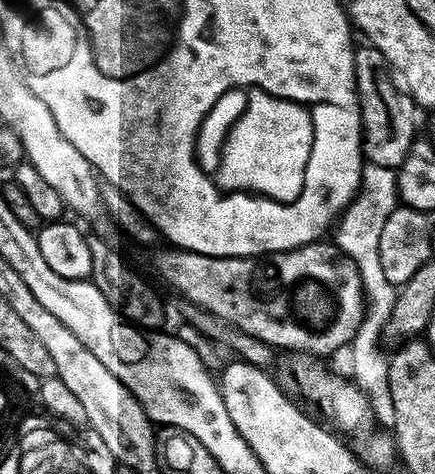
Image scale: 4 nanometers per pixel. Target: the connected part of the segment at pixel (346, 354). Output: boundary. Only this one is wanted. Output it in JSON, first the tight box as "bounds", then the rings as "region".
{"bounds":[328,162,400,415],"region":[[[369,162],[365,164],[360,178],[360,187],[352,203],[337,222],[336,230],[338,231],[334,236],[336,246],[354,261],[359,271],[364,291],[365,310],[358,333],[350,343],[339,346],[328,357],[328,364],[332,371],[344,379],[351,380],[362,389],[371,403],[373,414],[376,415],[380,414],[381,410],[387,412],[392,404],[389,393],[388,359],[380,354],[382,349],[378,341],[380,337],[383,338],[389,315],[393,311],[397,288],[395,284],[387,280],[386,273],[383,272],[378,246],[387,218],[400,203],[396,172],[395,168],[388,166],[374,165]]]}

